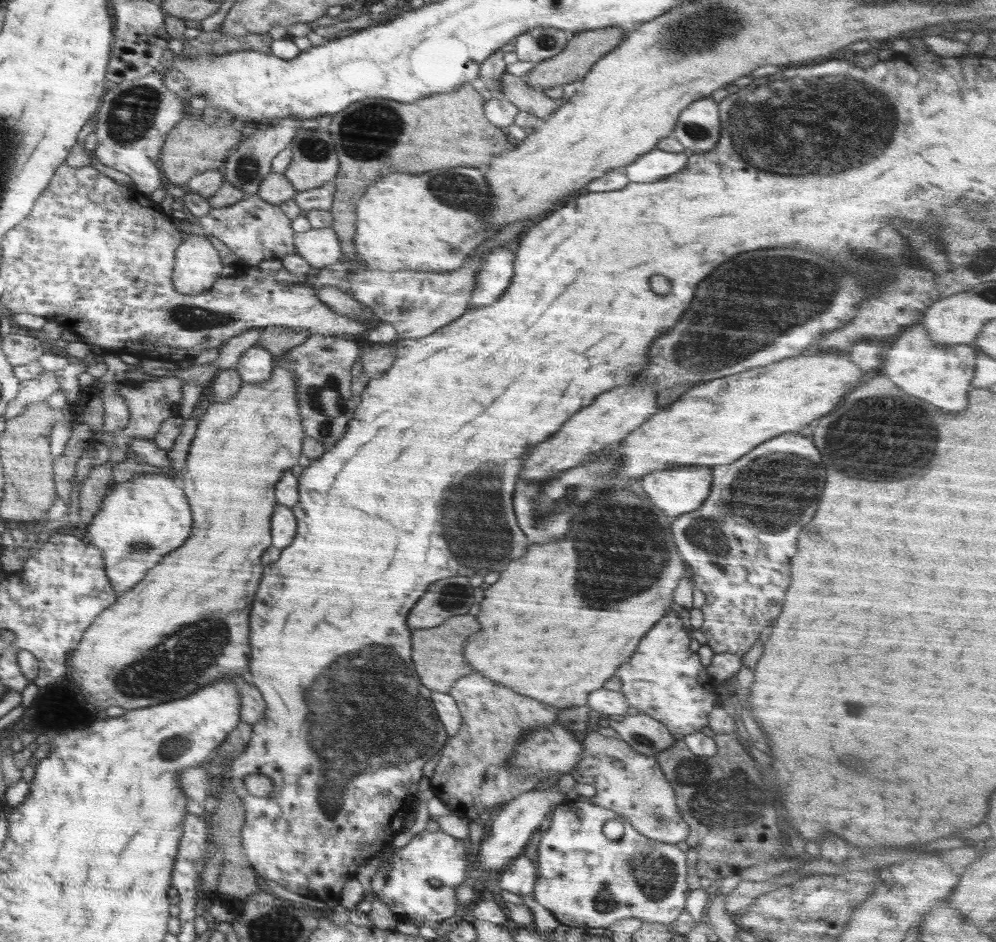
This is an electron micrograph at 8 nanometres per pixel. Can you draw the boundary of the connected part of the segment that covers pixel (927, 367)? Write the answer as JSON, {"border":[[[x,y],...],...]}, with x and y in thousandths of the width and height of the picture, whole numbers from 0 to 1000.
{"border":[[[920,340],[916,346],[892,363],[886,397],[910,418],[930,425],[948,437],[964,439],[972,429],[972,410],[978,401],[981,375],[977,366],[938,366],[925,343]]]}

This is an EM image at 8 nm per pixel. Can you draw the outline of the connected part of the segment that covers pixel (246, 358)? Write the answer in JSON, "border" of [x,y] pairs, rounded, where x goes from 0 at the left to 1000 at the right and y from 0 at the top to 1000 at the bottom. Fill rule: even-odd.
{"border":[[[257,365],[247,372],[236,393],[244,408],[263,408],[273,401],[276,393],[275,380],[264,368]]]}

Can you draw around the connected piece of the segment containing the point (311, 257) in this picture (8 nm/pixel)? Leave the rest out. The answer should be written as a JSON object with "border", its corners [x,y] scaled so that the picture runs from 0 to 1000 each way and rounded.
{"border":[[[332,241],[296,247],[295,261],[315,287],[340,278],[343,273],[343,259]]]}

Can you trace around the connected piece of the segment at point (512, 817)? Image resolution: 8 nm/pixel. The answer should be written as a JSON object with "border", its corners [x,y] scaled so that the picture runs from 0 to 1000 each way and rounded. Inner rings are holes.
{"border":[[[556,832],[550,838],[534,838],[511,849],[496,868],[492,886],[484,892],[478,914],[485,919],[487,926],[507,923],[516,911],[526,906],[526,901],[535,890],[534,885],[542,878],[550,862],[566,851],[568,851],[567,843]]]}

